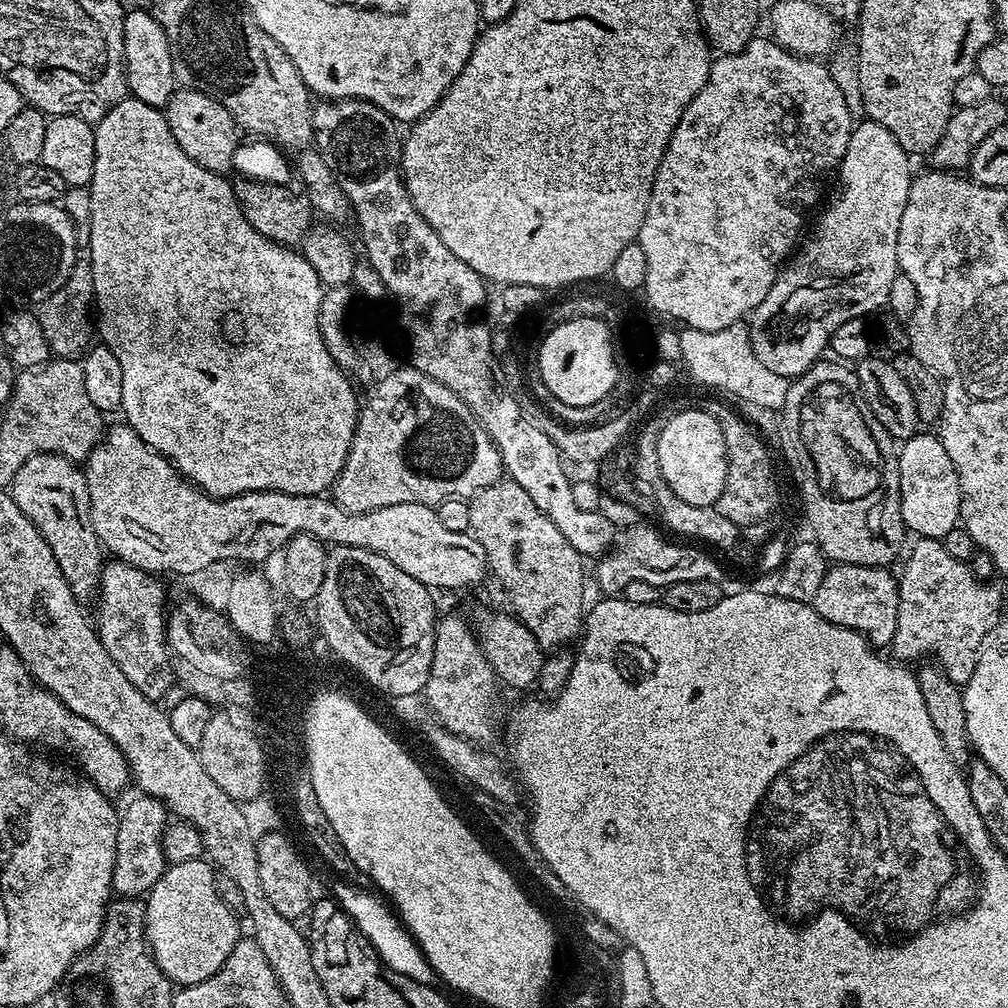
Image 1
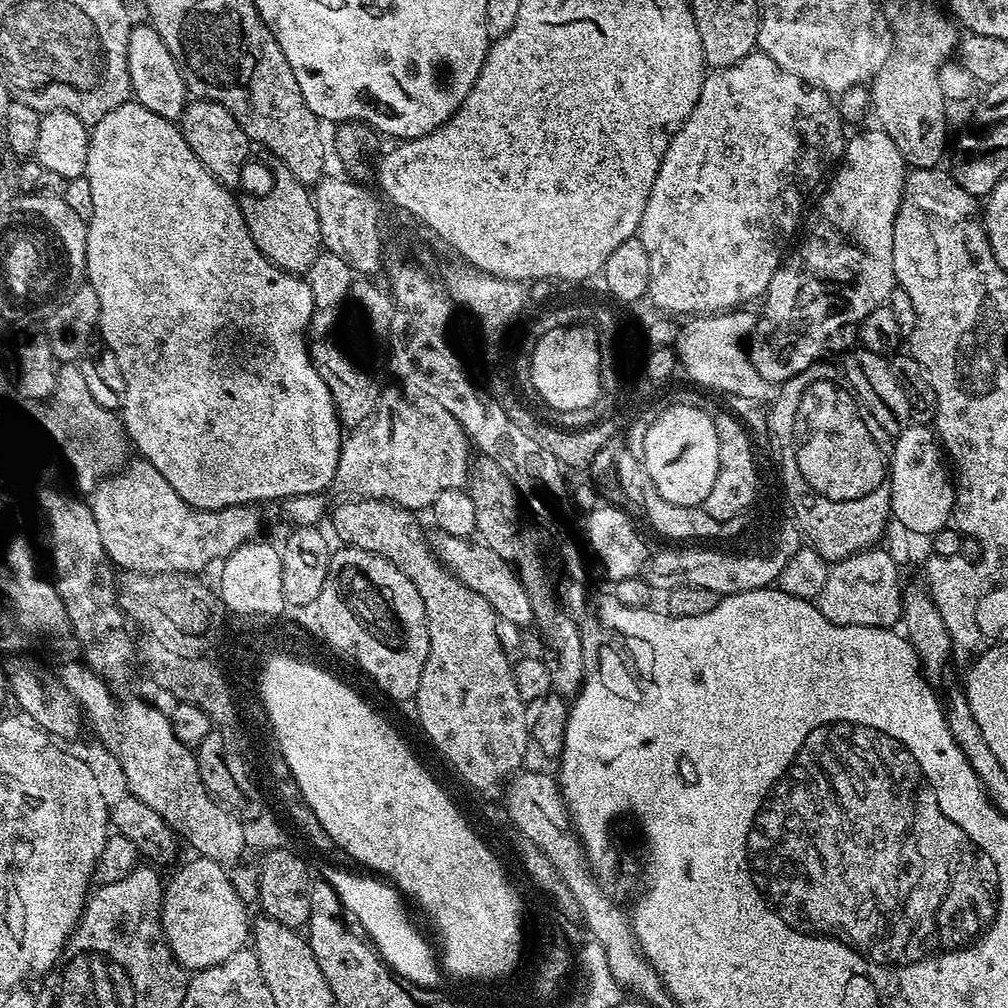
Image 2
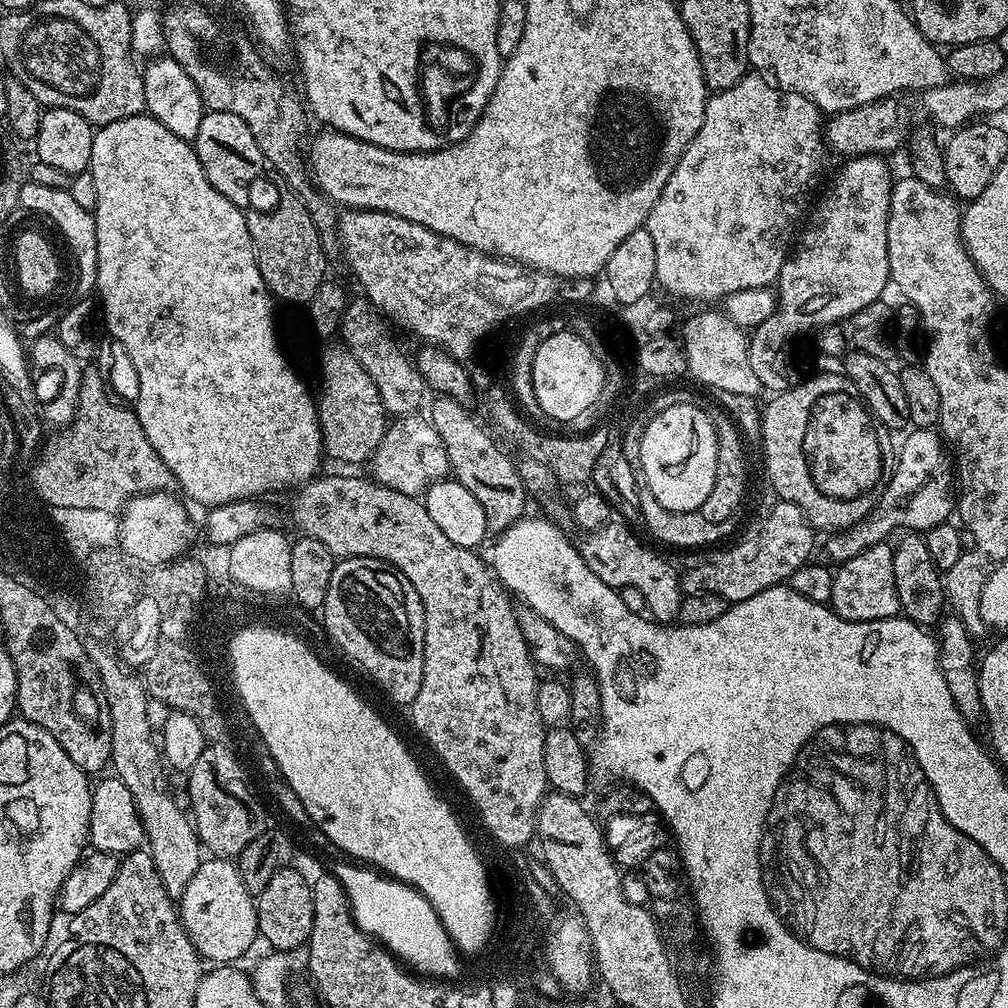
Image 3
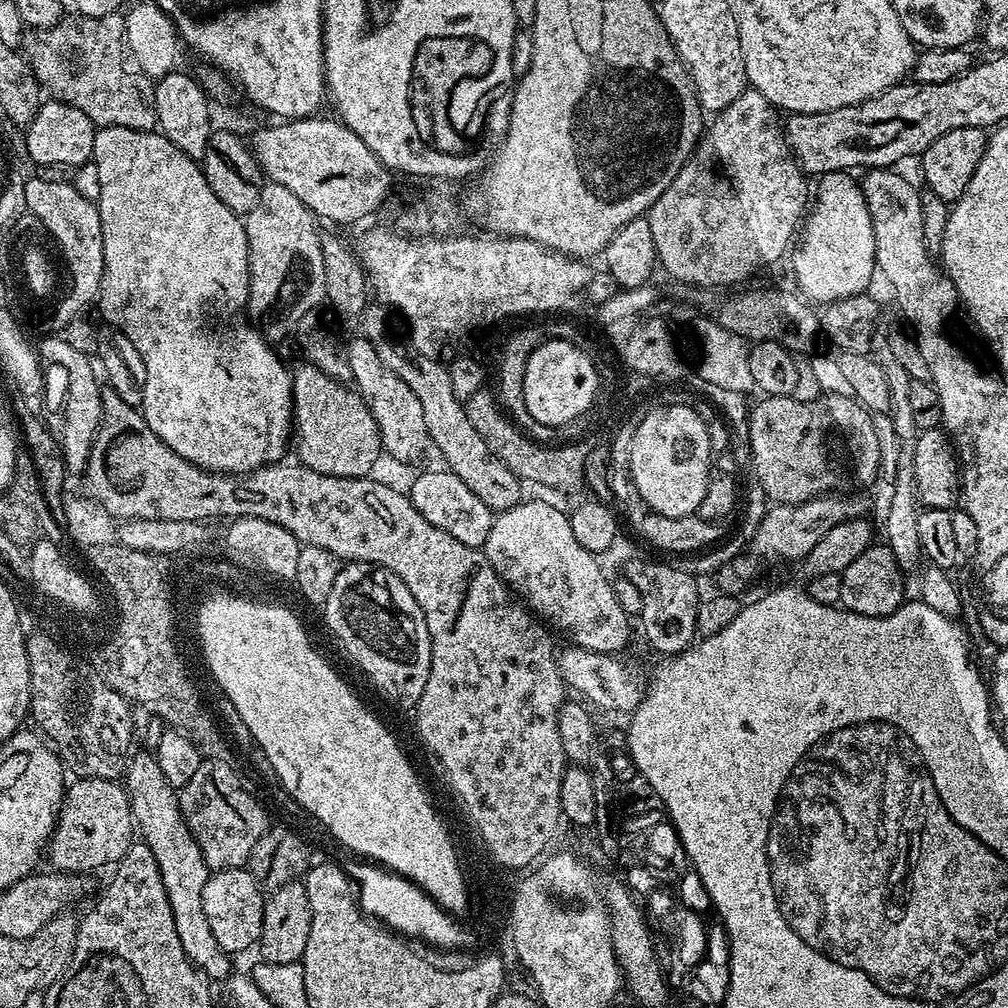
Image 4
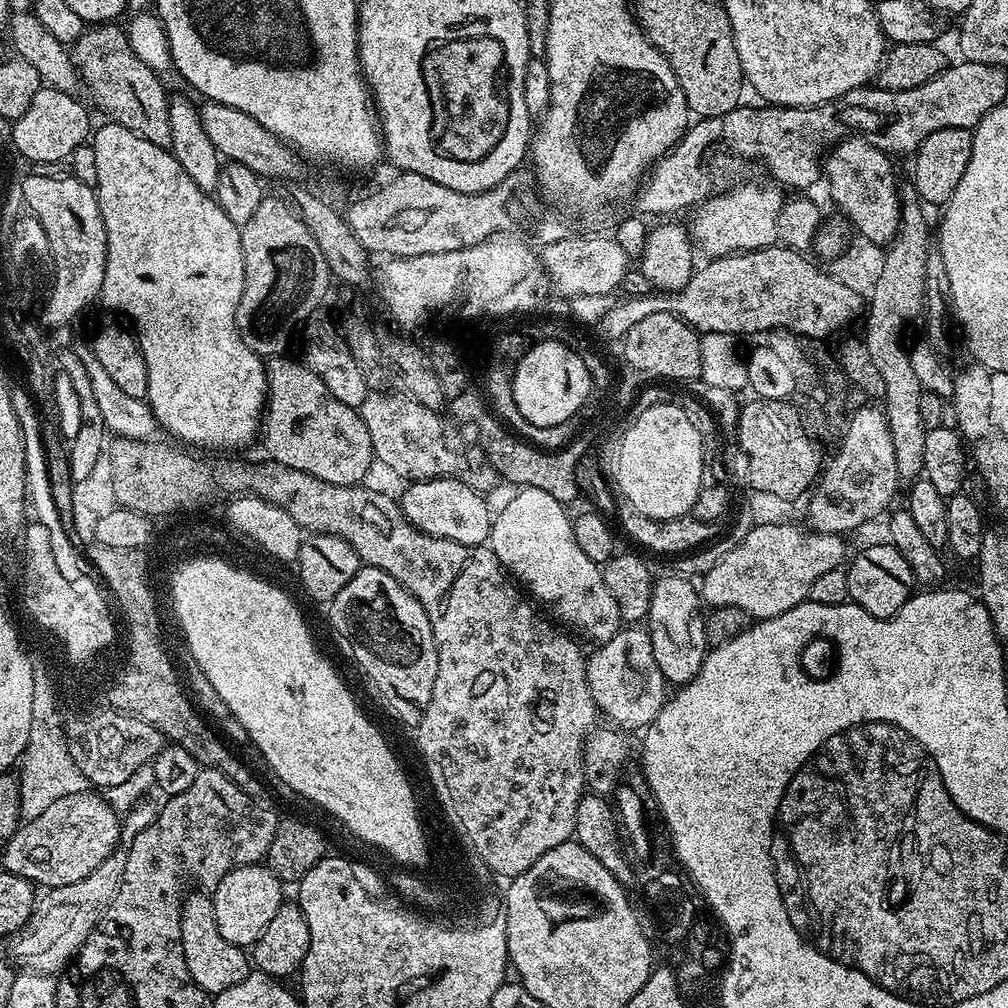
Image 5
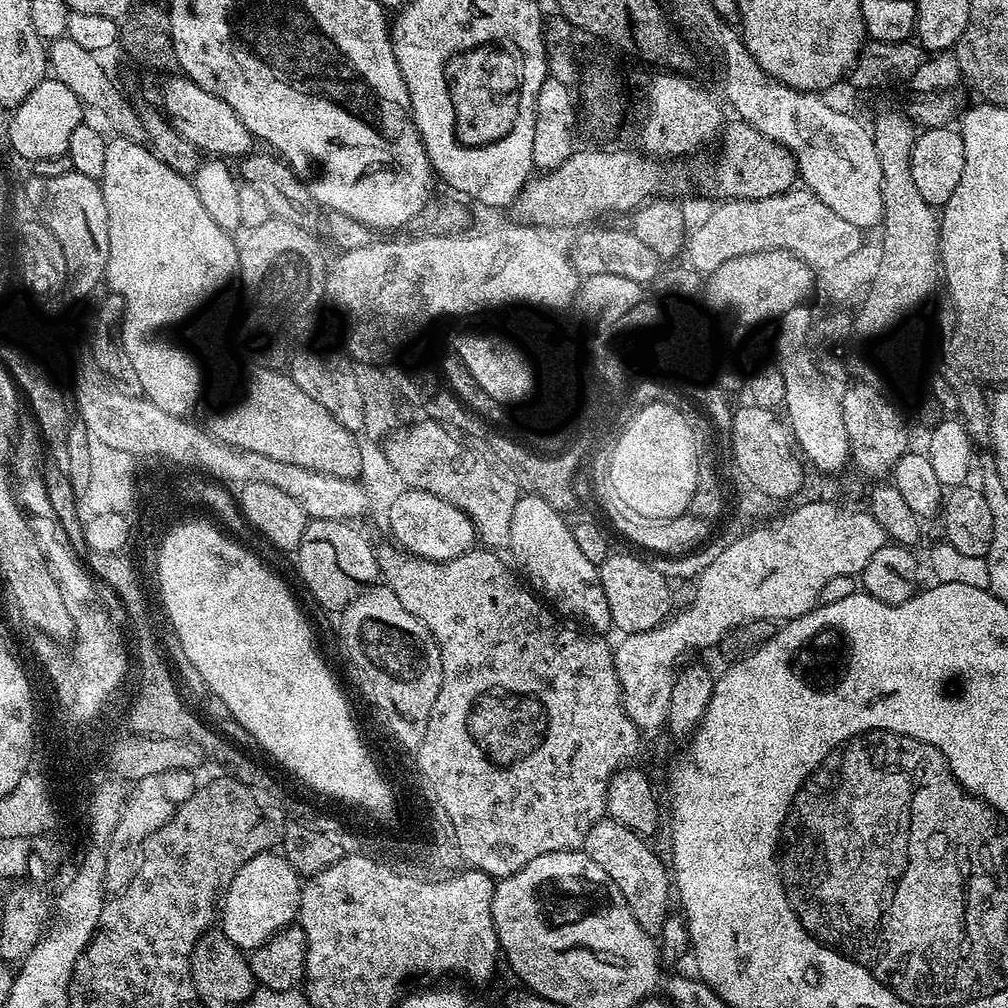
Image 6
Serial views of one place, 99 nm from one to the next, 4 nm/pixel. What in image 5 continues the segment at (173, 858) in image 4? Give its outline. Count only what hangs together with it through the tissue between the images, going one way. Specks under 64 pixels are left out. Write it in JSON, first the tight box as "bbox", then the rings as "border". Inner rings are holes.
{"bbox":[180,890,250,994],"border":[[[192,890],[185,895],[180,906],[182,926],[182,954],[186,958],[186,970],[203,992],[217,994],[242,982],[250,971],[250,956],[239,944],[226,942],[218,931],[218,918],[214,918],[211,895]]]}

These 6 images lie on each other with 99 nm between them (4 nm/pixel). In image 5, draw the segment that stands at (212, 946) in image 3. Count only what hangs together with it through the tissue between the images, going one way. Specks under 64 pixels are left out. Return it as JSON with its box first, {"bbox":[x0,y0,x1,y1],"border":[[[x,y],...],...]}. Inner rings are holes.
{"bbox":[211,863,285,946],"border":[[[263,863],[247,864],[230,870],[230,874],[226,874],[226,878],[222,878],[222,882],[218,882],[211,893],[214,918],[218,918],[218,931],[222,938],[241,946],[255,944],[262,930],[270,926],[270,918],[274,918],[281,904],[285,903],[284,888],[282,881]]]}

